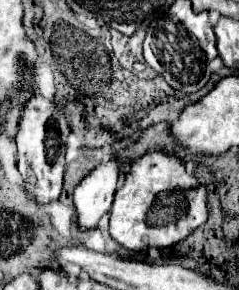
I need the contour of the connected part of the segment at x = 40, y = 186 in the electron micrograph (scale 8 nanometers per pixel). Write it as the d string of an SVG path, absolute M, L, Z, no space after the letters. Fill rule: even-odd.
M40 93L26 103L26 109L20 119L20 129L16 135L18 145L18 171L24 179L24 189L34 195L36 203L48 205L60 199L62 193L62 175L64 175L64 151L66 151L66 137L68 137L68 119L66 113L46 101Z

